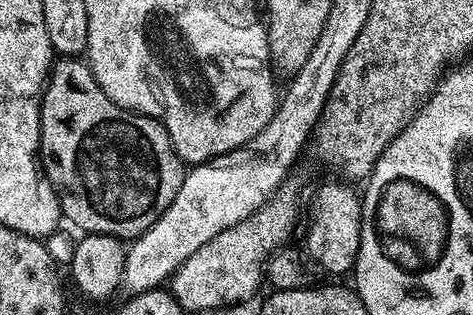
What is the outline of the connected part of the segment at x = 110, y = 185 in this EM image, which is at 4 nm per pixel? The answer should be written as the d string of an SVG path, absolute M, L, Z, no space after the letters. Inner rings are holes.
M60 59L52 66L52 72L48 79L48 84L44 90L44 98L40 100L40 159L45 177L56 189L56 194L60 200L60 211L65 222L69 226L84 229L85 234L105 233L111 237L121 239L135 239L144 233L159 217L174 203L174 195L178 195L178 187L182 187L184 174L186 172L185 162L174 151L172 140L164 124L155 117L147 117L145 113L131 113L128 109L123 109L114 104L106 94L98 87L91 69L80 59Z

